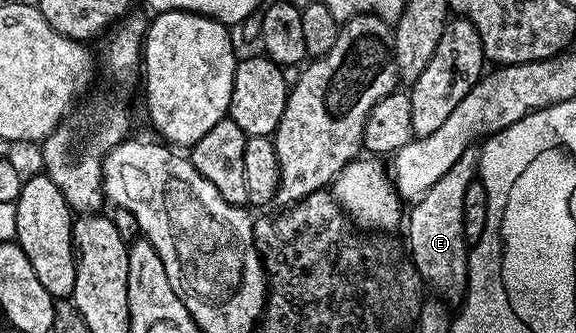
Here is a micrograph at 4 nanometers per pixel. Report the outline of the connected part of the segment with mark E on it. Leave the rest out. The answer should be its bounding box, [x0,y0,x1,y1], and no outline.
[407,148,479,304]

